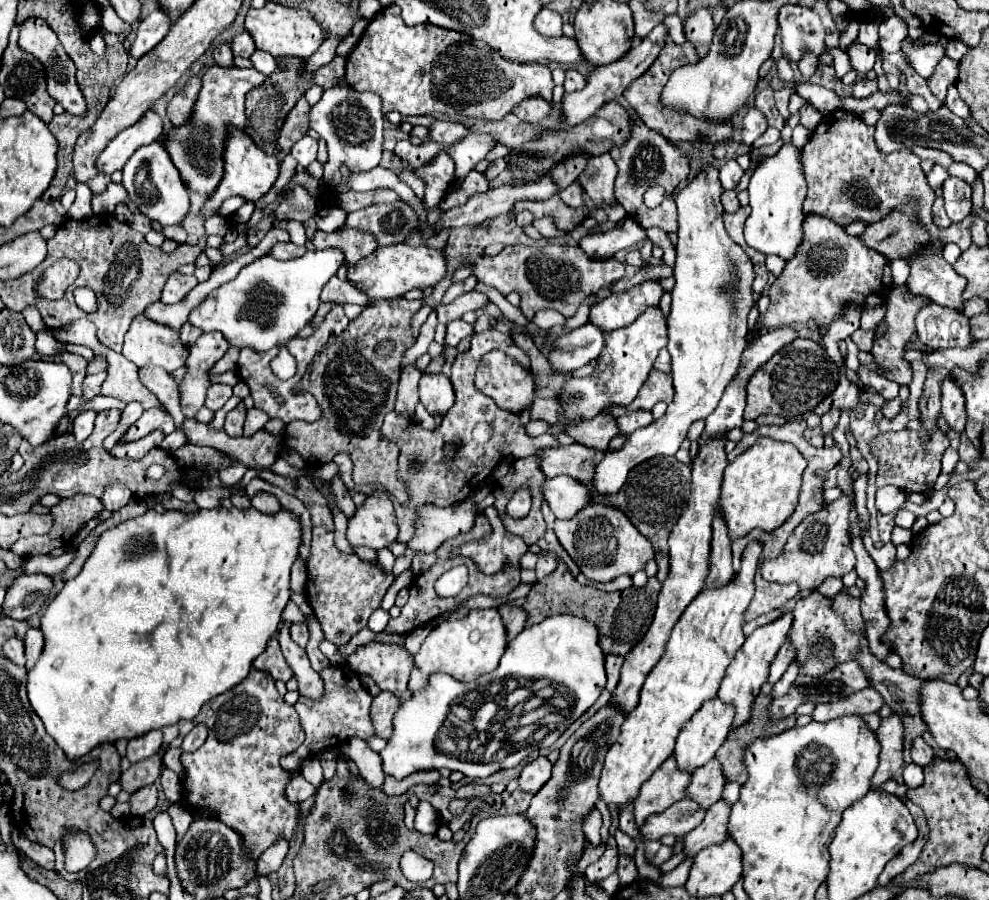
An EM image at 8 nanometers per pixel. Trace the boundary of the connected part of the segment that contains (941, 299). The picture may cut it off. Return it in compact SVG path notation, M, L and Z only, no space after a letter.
M911 255L911 275L907 287L911 293L921 293L933 303L963 311L963 289L967 287L965 277L959 277L943 255Z

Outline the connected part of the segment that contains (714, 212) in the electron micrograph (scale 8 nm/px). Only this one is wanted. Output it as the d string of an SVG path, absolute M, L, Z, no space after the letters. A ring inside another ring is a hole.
M703 163L701 173L677 195L679 209L679 241L677 241L677 261L675 261L675 287L671 291L671 313L669 325L669 353L671 353L671 375L675 387L675 399L667 407L663 419L633 431L619 451L607 453L603 461L595 467L593 485L599 493L617 493L627 481L629 469L637 463L647 461L657 455L675 455L687 437L687 429L697 421L705 419L715 411L723 389L737 373L741 353L747 345L747 309L725 299L729 295L715 295L713 305L705 307L705 289L751 289L755 279L755 269L741 245L737 245L725 231L723 205L721 205L721 181L719 171L711 163ZM715 279L723 283L715 285Z

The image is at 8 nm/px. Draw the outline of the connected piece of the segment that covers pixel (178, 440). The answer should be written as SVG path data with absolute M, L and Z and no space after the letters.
M173 431L165 435L165 439L161 441L161 449L167 453L175 453L181 445L185 445L185 435L181 431Z

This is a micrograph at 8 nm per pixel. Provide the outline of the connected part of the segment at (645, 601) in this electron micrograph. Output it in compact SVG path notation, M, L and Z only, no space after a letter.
M557 561L557 569L543 577L541 581L535 583L535 587L529 591L525 597L525 613L527 613L527 627L541 623L545 617L553 615L563 615L563 613L573 613L575 617L583 617L599 629L599 647L603 649L605 655L621 655L625 657L635 643L643 639L643 633L647 633L655 605L657 605L657 593L661 589L661 583L657 577L649 577L645 587L629 587L623 591L599 591L591 585L581 585L565 565L565 561Z

